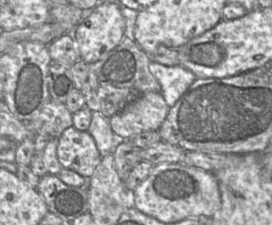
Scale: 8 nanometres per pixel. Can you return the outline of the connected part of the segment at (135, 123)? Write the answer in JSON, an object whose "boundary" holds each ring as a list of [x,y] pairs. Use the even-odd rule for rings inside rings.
{"boundary":[[[146,92],[109,118],[114,134],[125,140],[145,131],[155,131],[164,122],[169,106],[159,93]]]}

